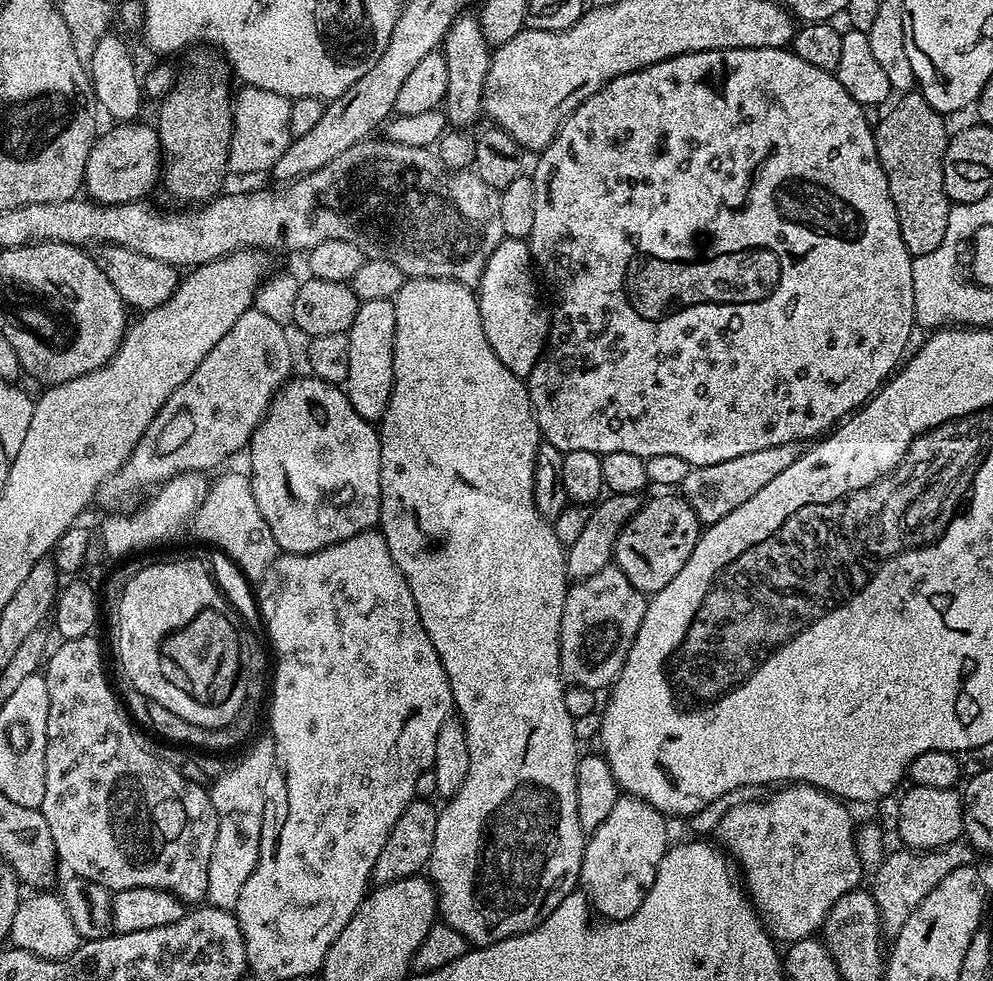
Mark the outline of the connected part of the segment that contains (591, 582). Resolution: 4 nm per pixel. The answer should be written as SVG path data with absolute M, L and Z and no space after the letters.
M609 566L598 570L598 574L590 574L590 578L575 581L566 594L560 627L560 675L565 685L577 684L593 690L611 689L626 662L626 654L630 654L630 646L634 646L647 605L645 593L630 586L630 578L626 578L618 567Z

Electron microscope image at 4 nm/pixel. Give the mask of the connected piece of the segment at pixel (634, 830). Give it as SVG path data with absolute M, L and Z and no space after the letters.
M621 795L618 802L614 802L614 810L610 810L606 822L595 828L587 837L582 858L582 870L580 871L579 887L588 893L591 907L596 908L604 915L605 921L625 920L642 906L650 886L654 886L654 878L658 874L658 866L670 847L668 841L668 824L663 812L659 812L654 806L640 800L637 796Z

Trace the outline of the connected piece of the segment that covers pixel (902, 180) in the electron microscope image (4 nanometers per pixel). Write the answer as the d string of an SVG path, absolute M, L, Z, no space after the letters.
M913 90L901 95L883 113L880 123L874 128L878 158L888 179L894 210L898 214L898 230L902 234L902 242L906 242L906 250L914 258L930 254L930 250L938 250L942 238L946 235L950 201L944 189L944 155L948 149L950 128L944 125L944 120L945 117L936 112L934 106L930 106L930 102L926 102L926 98L920 95L919 91Z

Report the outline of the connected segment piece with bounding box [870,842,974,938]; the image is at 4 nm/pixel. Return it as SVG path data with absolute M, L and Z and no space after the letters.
M967 842L947 844L935 848L933 852L899 851L889 851L885 855L884 861L875 869L873 876L876 877L870 885L872 897L880 911L880 931L888 938L894 938L900 933L910 914L914 914L918 902L922 902L922 898L926 898L926 894L930 894L930 890L934 890L934 886L938 886L938 882L942 882L942 878L946 878L950 870L969 867L973 863L972 856L974 857L974 849Z

